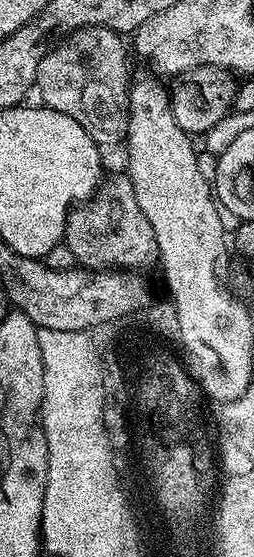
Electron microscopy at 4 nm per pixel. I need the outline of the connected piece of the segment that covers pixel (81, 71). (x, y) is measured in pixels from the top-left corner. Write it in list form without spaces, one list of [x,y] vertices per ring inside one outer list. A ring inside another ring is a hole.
[[[92,26],[91,28],[77,28],[74,32],[67,32],[57,41],[58,44],[55,48],[51,47],[45,58],[40,62],[38,67],[38,78],[36,81],[36,92],[42,95],[41,103],[45,107],[56,110],[60,114],[68,114],[72,118],[76,118],[76,122],[80,122],[80,126],[84,126],[84,130],[88,130],[88,134],[93,138],[95,142],[100,146],[106,146],[106,144],[118,144],[121,145],[126,139],[128,134],[128,118],[130,117],[130,85],[132,83],[132,75],[130,76],[130,64],[126,61],[126,52],[128,56],[128,44],[126,44],[121,35],[106,28],[105,26]]]

